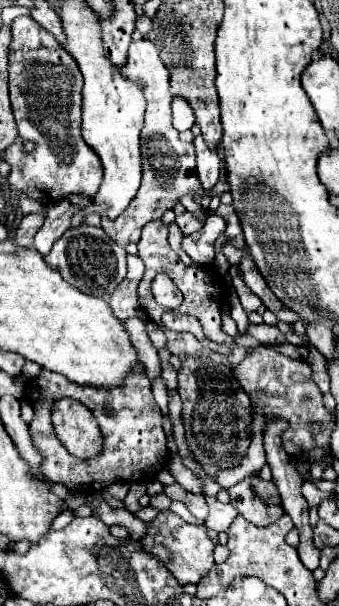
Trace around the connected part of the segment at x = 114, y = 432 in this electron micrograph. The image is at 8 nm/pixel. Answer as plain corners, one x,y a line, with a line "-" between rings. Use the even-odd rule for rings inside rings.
137,361
137,369
141,373
133,373
121,389
93,389
87,385
73,385
65,377
51,373
47,369
41,369
41,373
27,383
27,399
35,409
35,417
29,423
29,431
33,437
33,443
37,451
43,455
41,471
43,475
53,483
63,483
69,491
81,491
89,487
91,491
101,491
111,483
117,481
129,481
129,483
149,483
157,477
157,473
167,463
167,439
161,427
161,413
155,405
153,393
151,393
151,381
145,375
145,365
-
37,389
57,389
57,397
73,397
81,403
85,403
95,419
101,425
101,433
105,437
105,453
91,461
77,459
65,451
65,447
57,441
53,423
51,423
51,399
41,399

